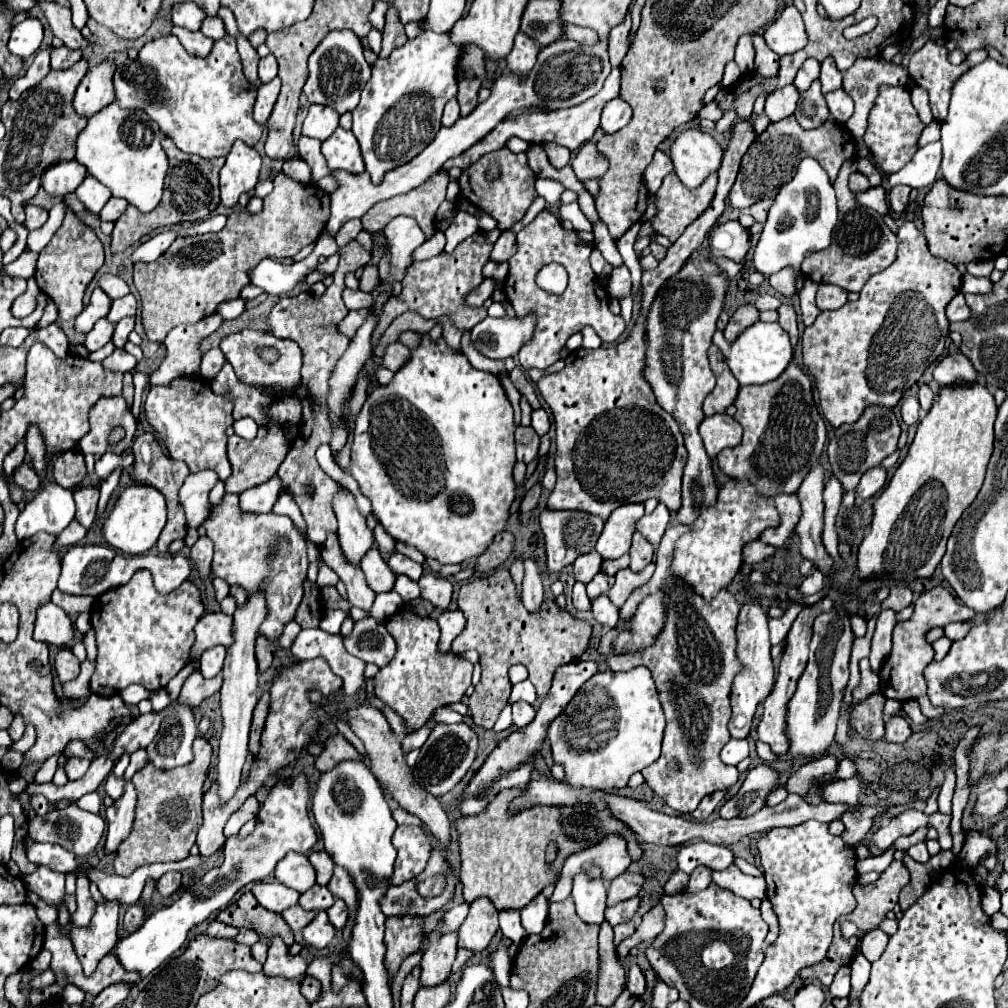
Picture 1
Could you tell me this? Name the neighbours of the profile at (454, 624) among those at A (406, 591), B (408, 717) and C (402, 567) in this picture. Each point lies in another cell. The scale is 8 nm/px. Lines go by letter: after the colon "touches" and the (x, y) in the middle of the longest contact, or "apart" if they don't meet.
A: apart
B: touches (439, 639)
C: apart

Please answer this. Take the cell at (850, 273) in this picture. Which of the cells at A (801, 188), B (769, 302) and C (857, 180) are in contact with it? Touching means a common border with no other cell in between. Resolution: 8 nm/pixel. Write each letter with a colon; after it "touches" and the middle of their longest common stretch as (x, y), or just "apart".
A: touches (831, 237)
B: apart
C: touches (848, 181)

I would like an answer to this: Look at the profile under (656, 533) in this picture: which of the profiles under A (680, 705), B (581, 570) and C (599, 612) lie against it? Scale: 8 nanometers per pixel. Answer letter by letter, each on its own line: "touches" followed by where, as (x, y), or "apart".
A: touches (663, 535)
B: apart
C: apart

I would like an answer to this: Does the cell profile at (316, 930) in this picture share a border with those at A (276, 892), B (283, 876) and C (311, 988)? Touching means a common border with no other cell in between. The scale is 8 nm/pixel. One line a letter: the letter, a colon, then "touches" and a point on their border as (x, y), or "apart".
A: apart
B: apart
C: apart

